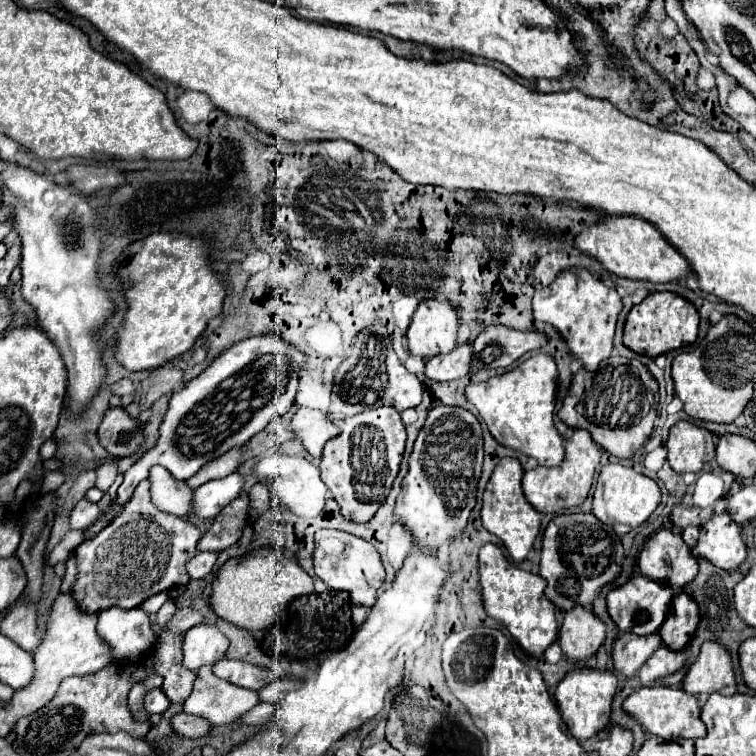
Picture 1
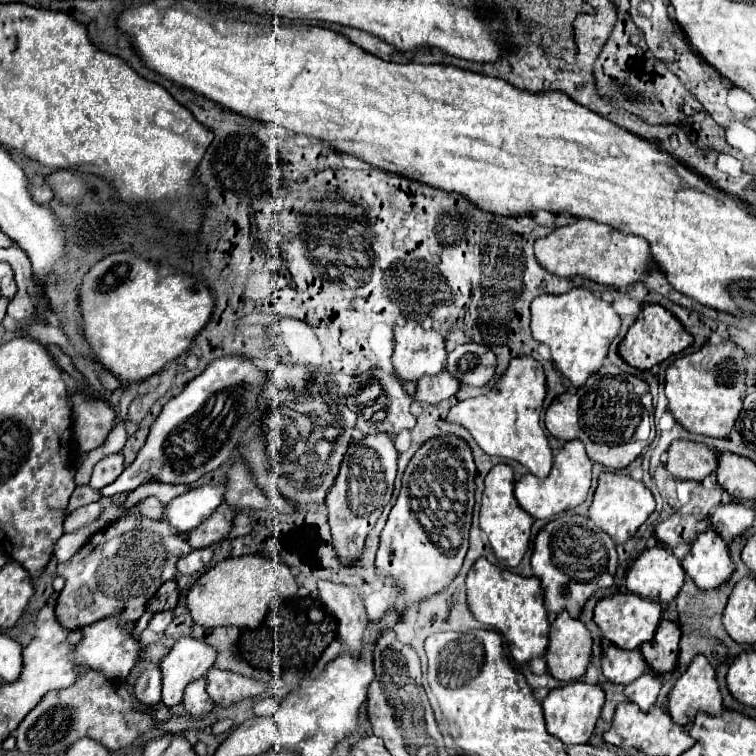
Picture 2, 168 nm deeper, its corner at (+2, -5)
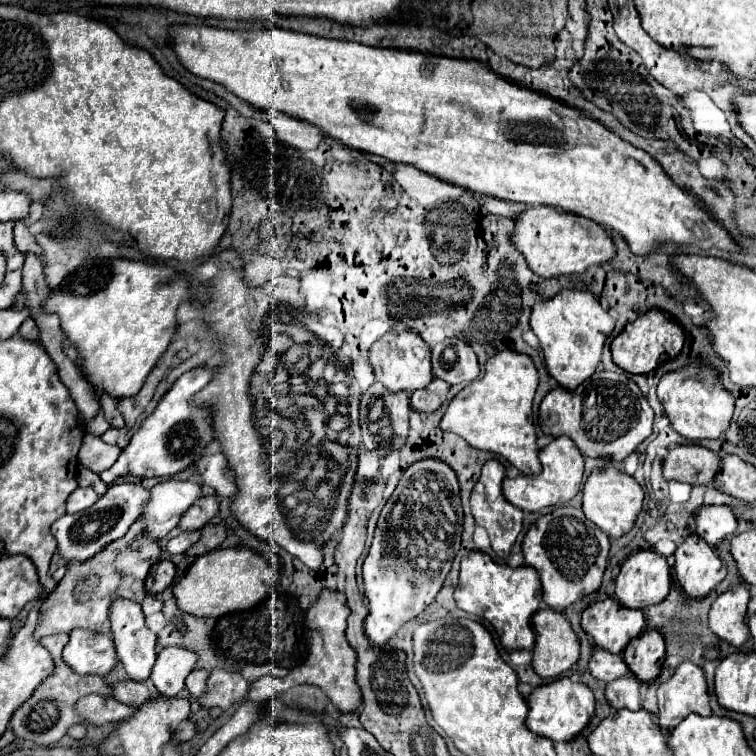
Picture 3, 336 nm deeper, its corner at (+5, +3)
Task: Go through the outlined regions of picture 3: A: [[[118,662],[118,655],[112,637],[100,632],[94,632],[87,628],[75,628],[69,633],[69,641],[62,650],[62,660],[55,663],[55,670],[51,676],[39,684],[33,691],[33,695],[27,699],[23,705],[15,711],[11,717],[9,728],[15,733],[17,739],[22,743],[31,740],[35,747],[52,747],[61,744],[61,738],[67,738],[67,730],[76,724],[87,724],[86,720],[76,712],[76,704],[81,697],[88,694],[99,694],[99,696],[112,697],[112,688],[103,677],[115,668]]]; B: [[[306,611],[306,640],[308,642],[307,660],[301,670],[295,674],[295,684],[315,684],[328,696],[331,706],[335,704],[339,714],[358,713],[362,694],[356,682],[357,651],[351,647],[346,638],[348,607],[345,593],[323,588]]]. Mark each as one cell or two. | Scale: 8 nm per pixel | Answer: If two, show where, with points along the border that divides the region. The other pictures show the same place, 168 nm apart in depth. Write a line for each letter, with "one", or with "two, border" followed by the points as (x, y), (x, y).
A: two, border (62, 660), (78, 674), (96, 673), (102, 677)
B: one

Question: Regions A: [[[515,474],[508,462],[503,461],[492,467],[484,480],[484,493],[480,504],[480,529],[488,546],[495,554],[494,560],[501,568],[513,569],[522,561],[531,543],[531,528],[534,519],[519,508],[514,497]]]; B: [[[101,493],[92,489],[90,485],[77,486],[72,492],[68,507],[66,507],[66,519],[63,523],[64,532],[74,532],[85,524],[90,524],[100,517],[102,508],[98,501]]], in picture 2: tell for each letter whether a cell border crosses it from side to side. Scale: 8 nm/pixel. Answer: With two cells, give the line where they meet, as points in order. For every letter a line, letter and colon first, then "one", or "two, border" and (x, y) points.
A: one
B: two, border (97, 502), (85, 503), (71, 509), (67, 513)

